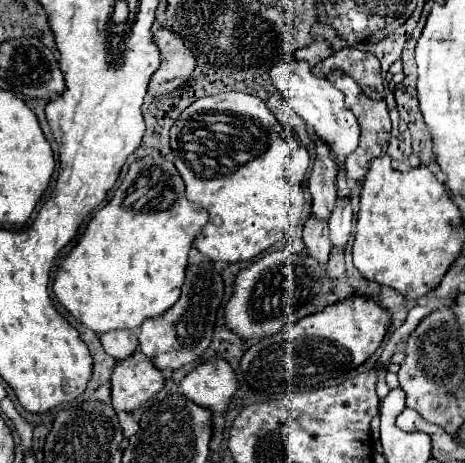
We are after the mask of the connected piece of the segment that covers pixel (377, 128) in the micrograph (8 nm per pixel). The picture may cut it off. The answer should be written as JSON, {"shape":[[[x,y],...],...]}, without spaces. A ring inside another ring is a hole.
{"shape":[[[335,71],[327,77],[331,81],[331,85],[335,85],[337,89],[343,91],[345,95],[345,105],[347,109],[353,111],[353,115],[357,117],[359,121],[359,127],[361,127],[361,135],[359,135],[359,147],[347,157],[345,161],[345,171],[347,171],[347,177],[351,179],[363,179],[371,161],[375,157],[383,157],[385,151],[387,151],[387,145],[389,145],[389,137],[391,137],[391,119],[389,119],[389,113],[387,113],[387,103],[385,101],[371,101],[365,93],[361,93],[361,87],[351,81],[351,77],[343,75],[341,71]]]}

